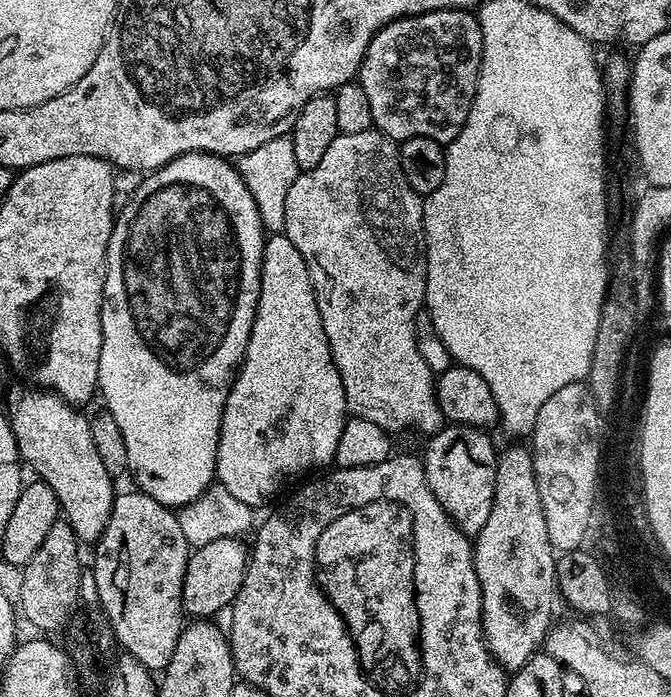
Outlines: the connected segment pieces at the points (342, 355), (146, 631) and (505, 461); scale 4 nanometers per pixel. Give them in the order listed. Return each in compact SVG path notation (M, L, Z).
M369 130L362 134L346 134L341 132L330 142L326 155L322 162L314 166L314 170L306 170L296 177L294 186L290 186L290 194L286 194L286 222L283 235L294 242L298 254L306 262L310 270L310 278L314 286L314 294L318 302L318 314L322 318L322 326L326 330L326 338L330 346L330 354L334 358L334 366L338 366L338 374L342 378L342 386L346 394L348 410L352 416L366 418L366 422L375 422L382 426L389 434L404 432L407 428L413 428L416 432L428 432L435 434L445 427L446 421L440 403L436 400L436 376L426 366L422 354L418 354L418 342L414 334L414 322L418 314L424 308L424 295L426 294L426 250L424 249L424 200L406 182L406 174L402 174L402 162L400 161L400 149L397 141L389 136Z
M131 490L121 491L117 495L110 522L106 530L94 545L96 557L90 564L94 574L94 584L98 586L100 608L106 614L110 626L116 635L116 643L129 656L149 670L163 670L174 658L174 646L178 646L180 633L186 627L184 611L184 575L188 565L190 549L182 534L179 515L173 509L154 502L144 492Z
M512 442L508 449L496 457L494 480L494 506L486 526L474 537L472 557L482 590L482 614L484 615L484 641L492 656L505 670L522 667L530 657L541 651L553 627L552 603L558 600L556 586L556 561L550 534L546 534L546 514L542 510L542 497L538 494L538 478L534 474L534 458L531 447Z

